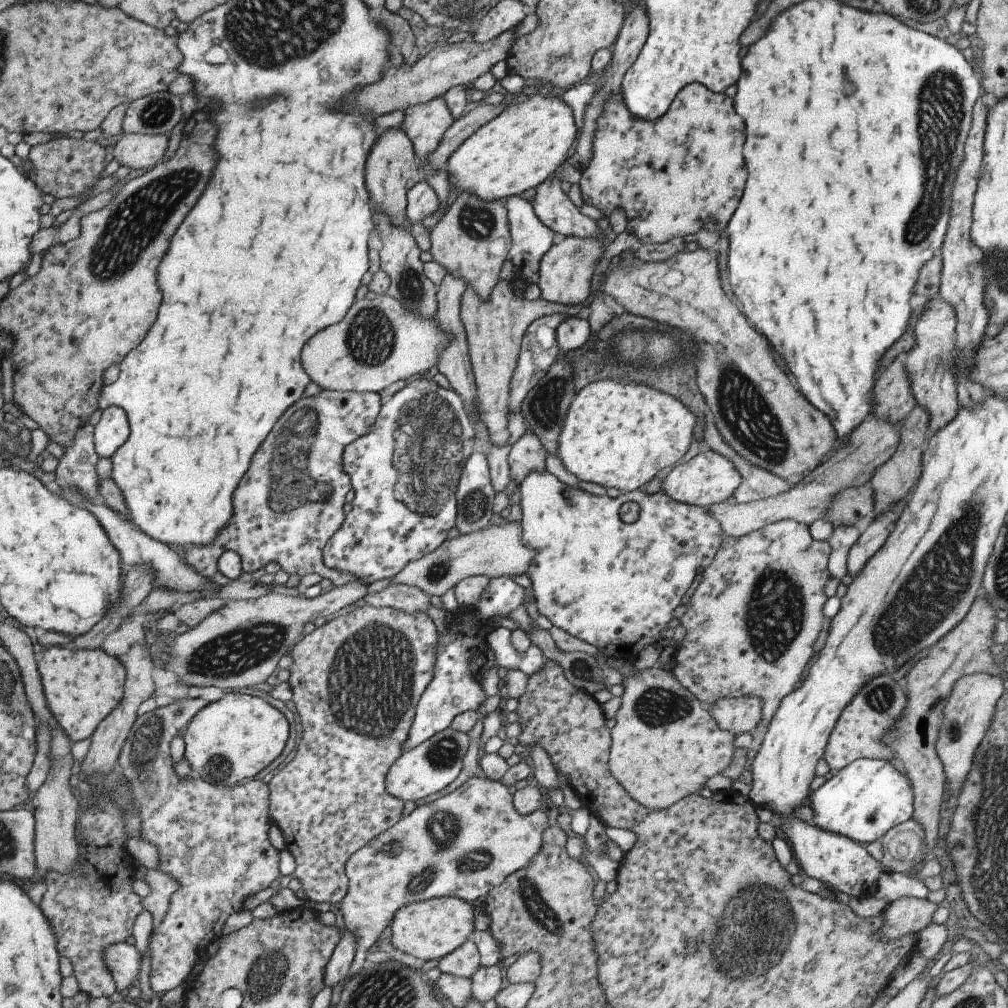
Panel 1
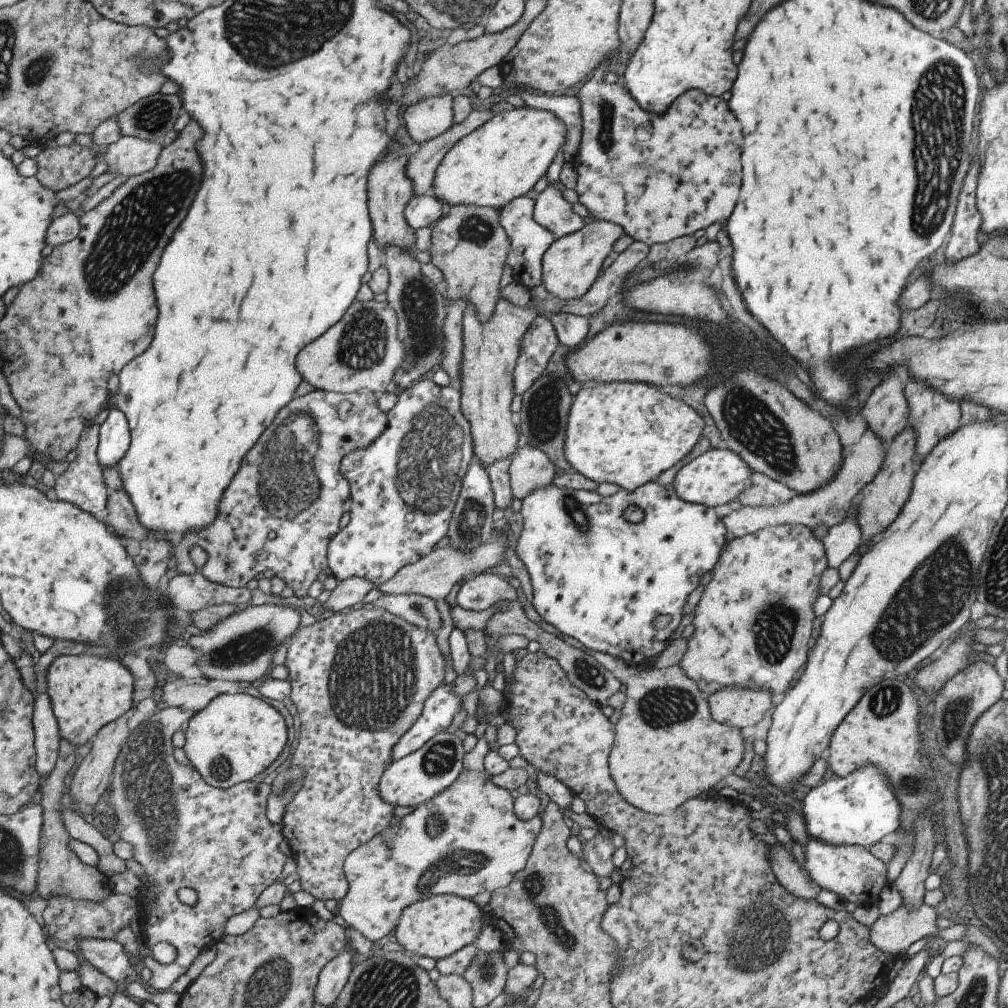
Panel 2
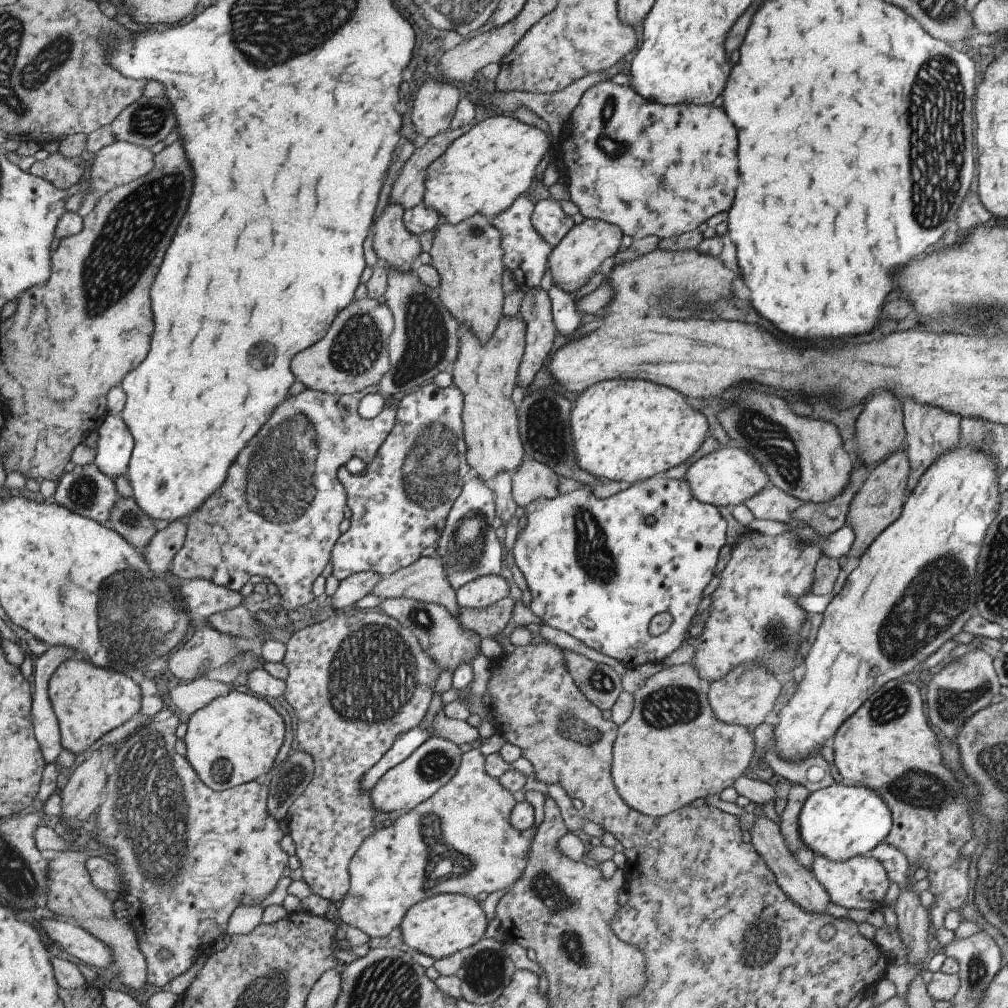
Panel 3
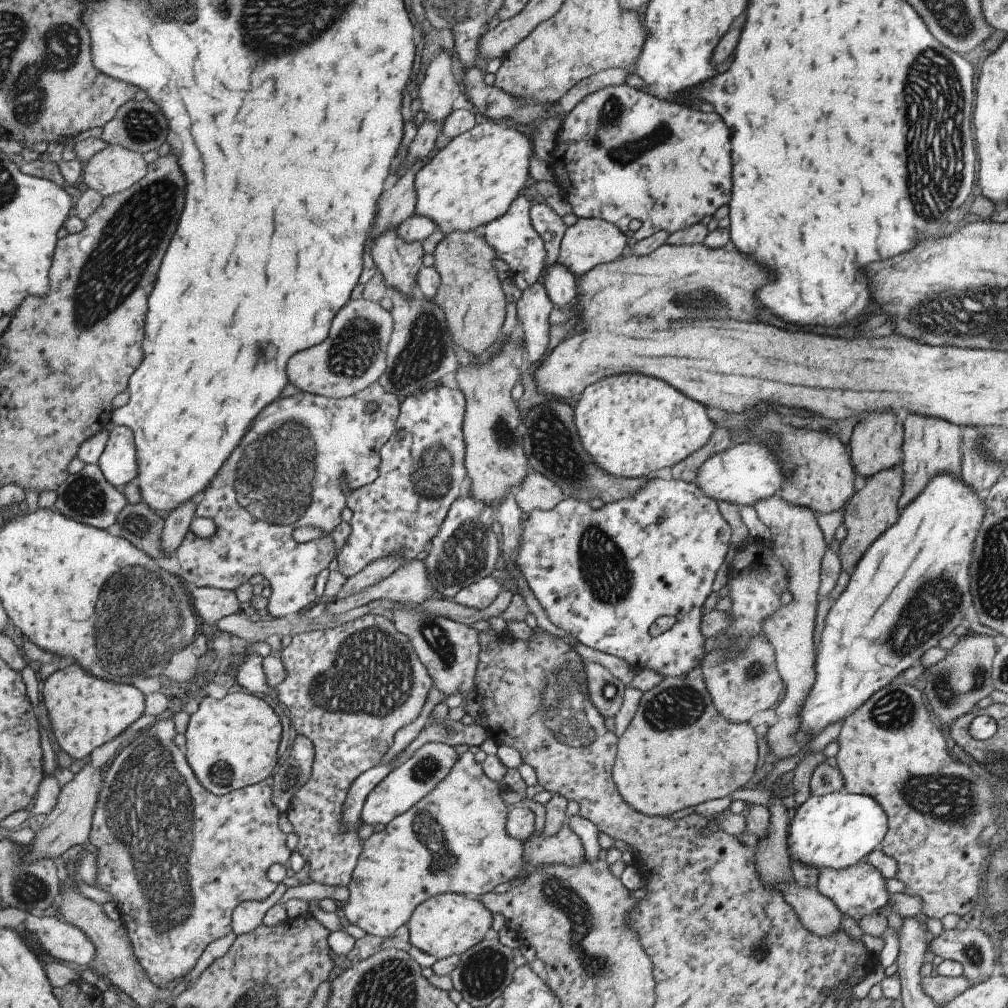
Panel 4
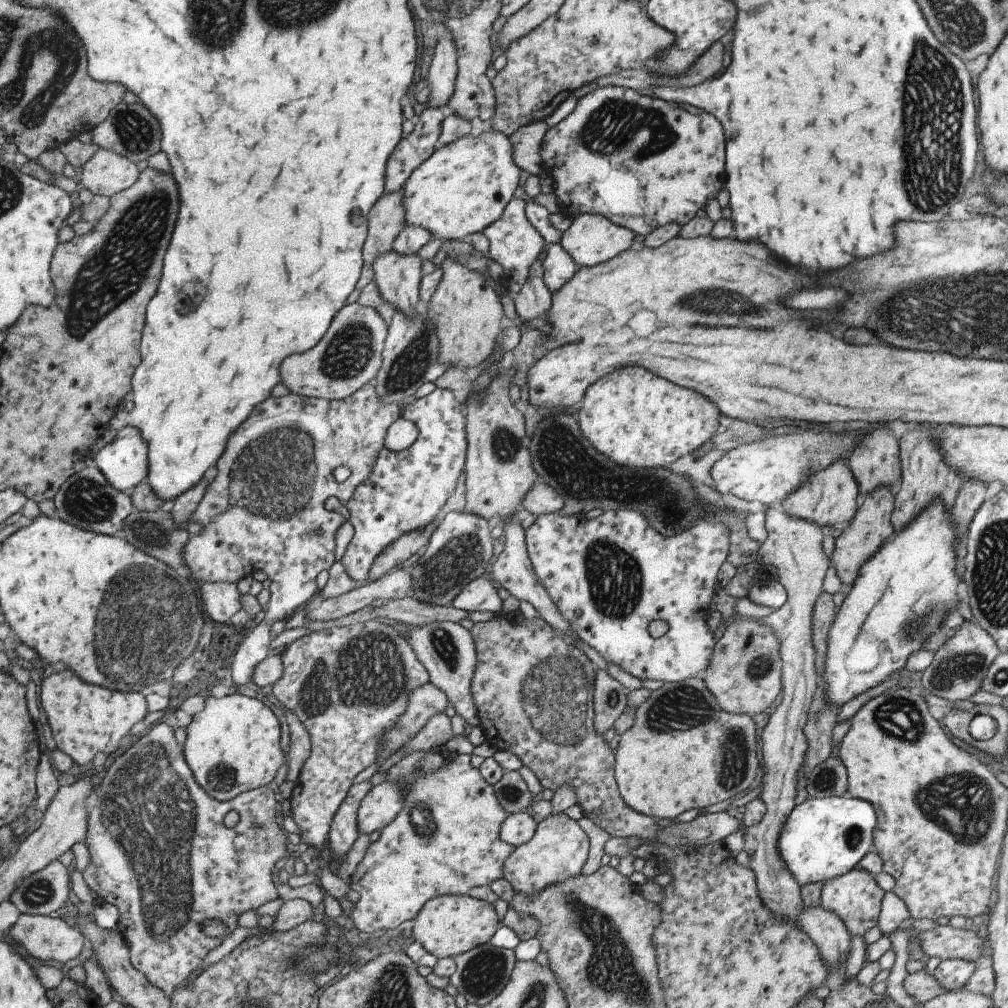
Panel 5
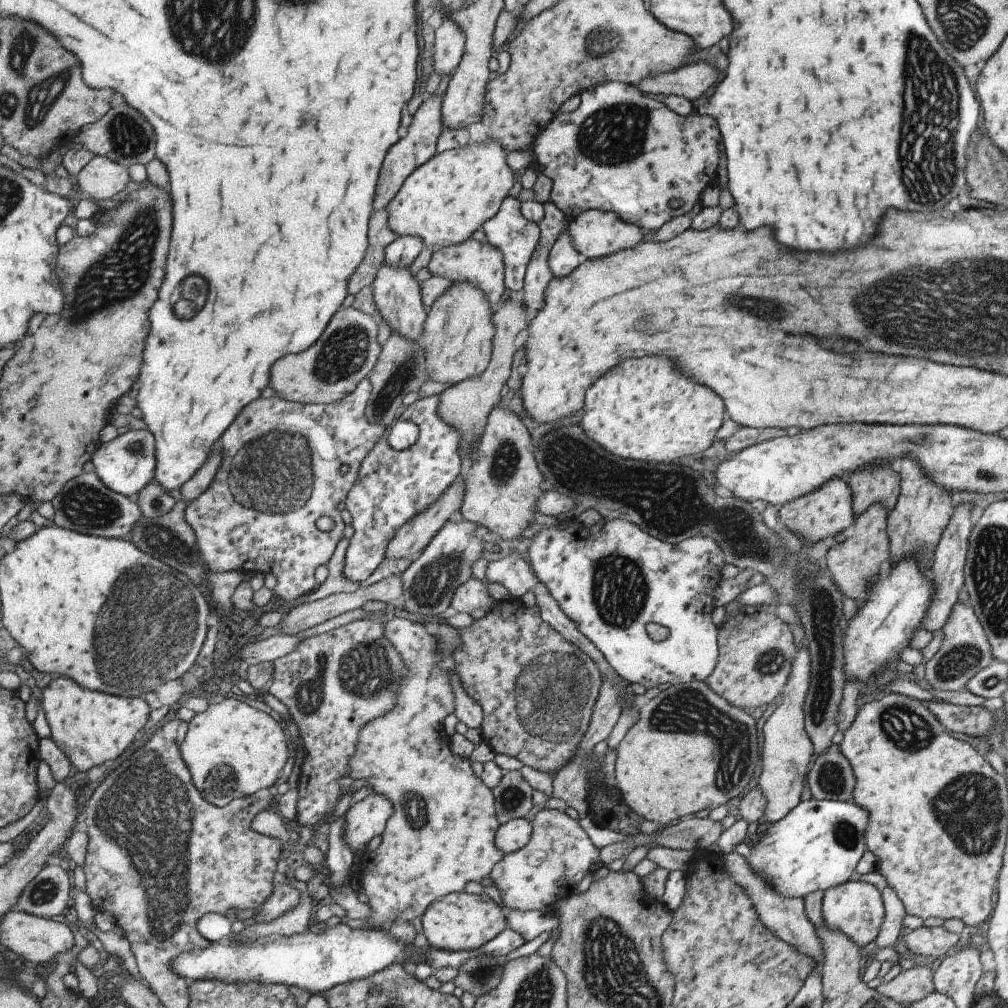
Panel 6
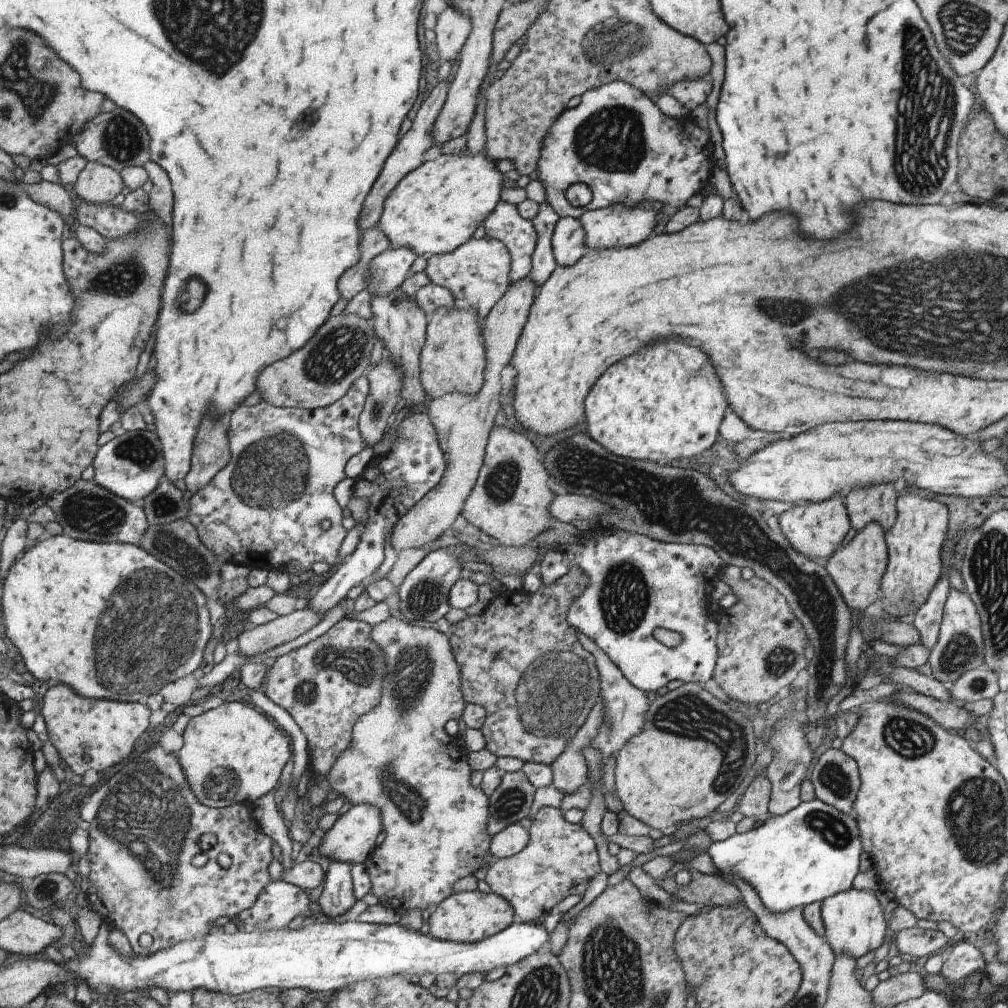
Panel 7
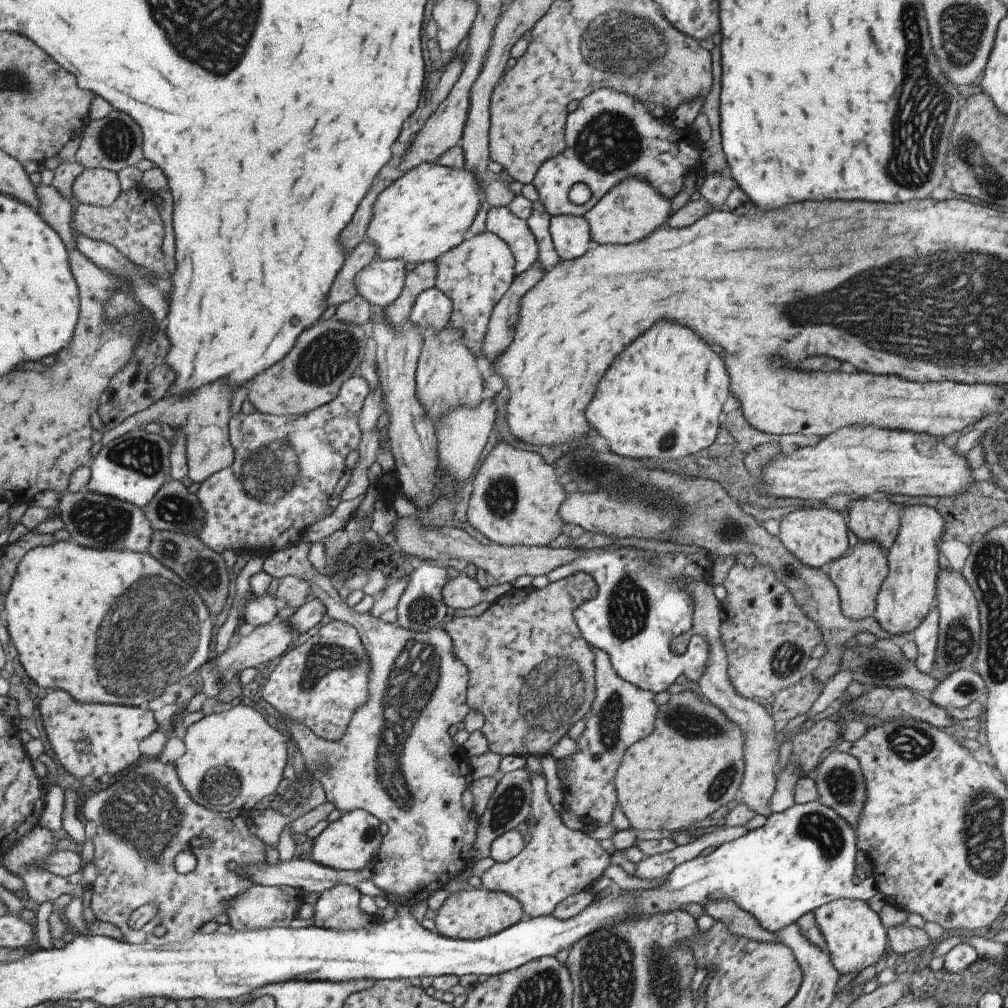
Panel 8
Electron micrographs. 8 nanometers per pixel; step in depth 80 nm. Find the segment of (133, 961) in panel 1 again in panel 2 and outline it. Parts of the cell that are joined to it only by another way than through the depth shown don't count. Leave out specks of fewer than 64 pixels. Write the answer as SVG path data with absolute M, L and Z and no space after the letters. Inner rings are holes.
M82 938L80 954L83 959L109 975L114 981L121 982L125 976L132 973L125 949L115 940Z

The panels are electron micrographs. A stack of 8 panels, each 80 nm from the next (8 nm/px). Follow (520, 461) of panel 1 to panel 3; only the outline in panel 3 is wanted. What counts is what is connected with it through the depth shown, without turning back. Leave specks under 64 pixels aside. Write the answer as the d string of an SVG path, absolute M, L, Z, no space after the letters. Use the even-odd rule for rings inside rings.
M524 458L510 474L510 481L513 500L523 509L535 499L552 499L559 495L556 474L533 459Z

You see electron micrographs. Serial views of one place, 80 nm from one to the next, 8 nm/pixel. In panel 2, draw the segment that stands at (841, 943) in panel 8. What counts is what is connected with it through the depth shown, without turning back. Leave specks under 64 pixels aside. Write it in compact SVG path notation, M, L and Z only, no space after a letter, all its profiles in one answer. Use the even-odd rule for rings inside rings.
M806 836L804 869L810 879L823 890L834 892L841 902L858 905L877 905L879 892L886 884L886 864L869 851L858 846L833 846Z

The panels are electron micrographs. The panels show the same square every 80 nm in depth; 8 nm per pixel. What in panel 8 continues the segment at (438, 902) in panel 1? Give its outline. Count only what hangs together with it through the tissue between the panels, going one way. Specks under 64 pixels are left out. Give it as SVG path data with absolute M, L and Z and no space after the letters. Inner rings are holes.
M465 888L451 893L434 917L437 933L452 939L472 941L501 932L524 918L520 902L515 897L501 891Z

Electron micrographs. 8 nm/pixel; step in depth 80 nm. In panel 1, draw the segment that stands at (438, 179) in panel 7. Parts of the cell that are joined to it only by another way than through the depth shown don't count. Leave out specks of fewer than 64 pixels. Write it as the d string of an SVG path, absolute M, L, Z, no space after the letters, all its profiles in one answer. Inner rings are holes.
M530 96L509 104L495 118L480 126L459 146L456 146L446 160L446 172L452 195L469 193L484 201L501 201L521 194L541 184L557 166L565 161L565 154L575 138L575 124L571 110L557 100L559 96Z

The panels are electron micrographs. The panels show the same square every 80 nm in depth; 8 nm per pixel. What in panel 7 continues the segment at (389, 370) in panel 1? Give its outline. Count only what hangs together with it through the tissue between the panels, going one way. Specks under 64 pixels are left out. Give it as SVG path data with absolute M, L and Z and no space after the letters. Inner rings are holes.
M343 313L328 316L301 350L267 366L259 376L255 391L274 407L314 409L327 406L344 396L349 385L368 370L369 352L375 341L371 321Z

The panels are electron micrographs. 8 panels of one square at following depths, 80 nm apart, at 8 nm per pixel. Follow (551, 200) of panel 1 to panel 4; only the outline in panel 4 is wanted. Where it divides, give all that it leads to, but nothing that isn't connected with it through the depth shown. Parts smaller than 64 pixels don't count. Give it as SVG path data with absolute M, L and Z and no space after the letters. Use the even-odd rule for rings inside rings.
M545 203L531 205L528 215L532 229L541 237L546 250L545 270L556 260L559 243L567 226Z

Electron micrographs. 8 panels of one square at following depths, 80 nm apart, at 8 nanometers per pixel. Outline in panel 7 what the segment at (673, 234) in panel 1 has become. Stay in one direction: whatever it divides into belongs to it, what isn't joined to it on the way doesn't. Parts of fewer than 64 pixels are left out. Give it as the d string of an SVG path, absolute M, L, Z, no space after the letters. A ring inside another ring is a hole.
M611 80L604 85L599 85L598 87L593 87L588 91L585 91L580 96L580 102L574 108L565 109L558 117L557 120L551 125L549 132L546 134L546 137L543 139L542 147L540 150L539 160L536 164L536 170L534 178L539 180L543 185L543 190L545 190L545 199L544 202L547 203L551 210L555 212L558 217L573 217L578 218L586 210L598 209L607 205L613 205L615 203L619 205L640 205L643 201L646 204L661 204L660 211L656 220L662 216L671 216L675 214L675 208L683 207L690 205L699 198L699 192L705 187L705 184L708 184L708 178L711 175L711 169L713 167L713 159L711 157L711 150L709 150L709 142L707 142L707 132L700 130L693 121L687 117L675 119L673 117L668 117L663 115L649 98L633 88L631 85L624 83L623 81ZM574 182L583 182L589 186L592 192L591 201L582 207L573 207L565 199L565 190Z

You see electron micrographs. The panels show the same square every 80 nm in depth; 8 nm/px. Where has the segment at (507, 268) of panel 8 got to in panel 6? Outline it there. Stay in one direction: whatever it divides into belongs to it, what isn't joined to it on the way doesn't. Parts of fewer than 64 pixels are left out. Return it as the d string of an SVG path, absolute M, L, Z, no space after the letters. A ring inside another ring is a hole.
M469 238L459 245L433 251L426 269L431 277L441 277L450 283L465 281L473 285L484 294L485 300L492 309L499 304L505 292L502 252L487 241L478 242Z

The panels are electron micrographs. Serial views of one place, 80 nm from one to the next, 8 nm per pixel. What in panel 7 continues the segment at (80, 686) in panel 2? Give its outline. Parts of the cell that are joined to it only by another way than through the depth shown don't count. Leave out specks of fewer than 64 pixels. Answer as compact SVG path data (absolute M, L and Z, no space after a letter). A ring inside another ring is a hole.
M58 683L42 693L40 709L42 726L33 723L30 731L37 736L40 749L45 742L55 746L59 751L59 759L81 776L89 770L98 773L121 764L133 752L133 744L149 728L149 710L141 704L123 704L123 701L109 699L88 699L78 695L72 687Z

